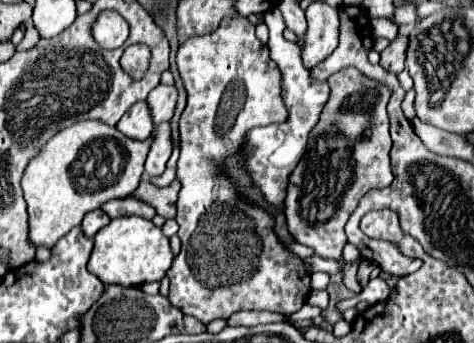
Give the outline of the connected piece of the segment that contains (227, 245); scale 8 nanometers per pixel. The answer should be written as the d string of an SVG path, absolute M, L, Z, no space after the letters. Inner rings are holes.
M230 16L230 18L224 18L218 26L218 30L214 30L212 34L206 34L206 36L194 36L194 38L188 38L188 42L182 42L180 48L178 48L178 54L176 54L176 62L178 62L178 72L182 76L182 82L186 86L186 92L188 92L188 106L180 118L180 160L178 160L178 180L182 182L182 190L180 190L180 196L178 196L178 214L176 214L176 222L180 224L180 240L182 240L182 250L180 254L174 258L170 270L166 272L166 276L170 278L170 302L180 308L184 314L190 314L194 318L198 318L200 322L208 324L216 318L222 318L222 320L228 320L234 312L240 312L240 310L270 310L270 312L278 312L278 314L292 314L292 312L298 312L304 302L306 302L306 296L310 292L310 274L308 270L302 266L300 258L294 256L290 250L286 250L280 240L276 238L274 234L274 222L270 218L270 214L262 208L256 208L256 206L248 206L238 194L236 194L236 188L230 180L222 178L218 174L218 164L222 164L226 158L234 156L236 150L242 146L244 142L244 136L248 130L256 128L256 126L268 126L272 122L282 122L286 118L286 106L284 106L284 100L282 100L282 72L278 70L278 64L270 58L268 54L268 46L262 44L258 38L256 38L256 26L244 18L244 16Z

